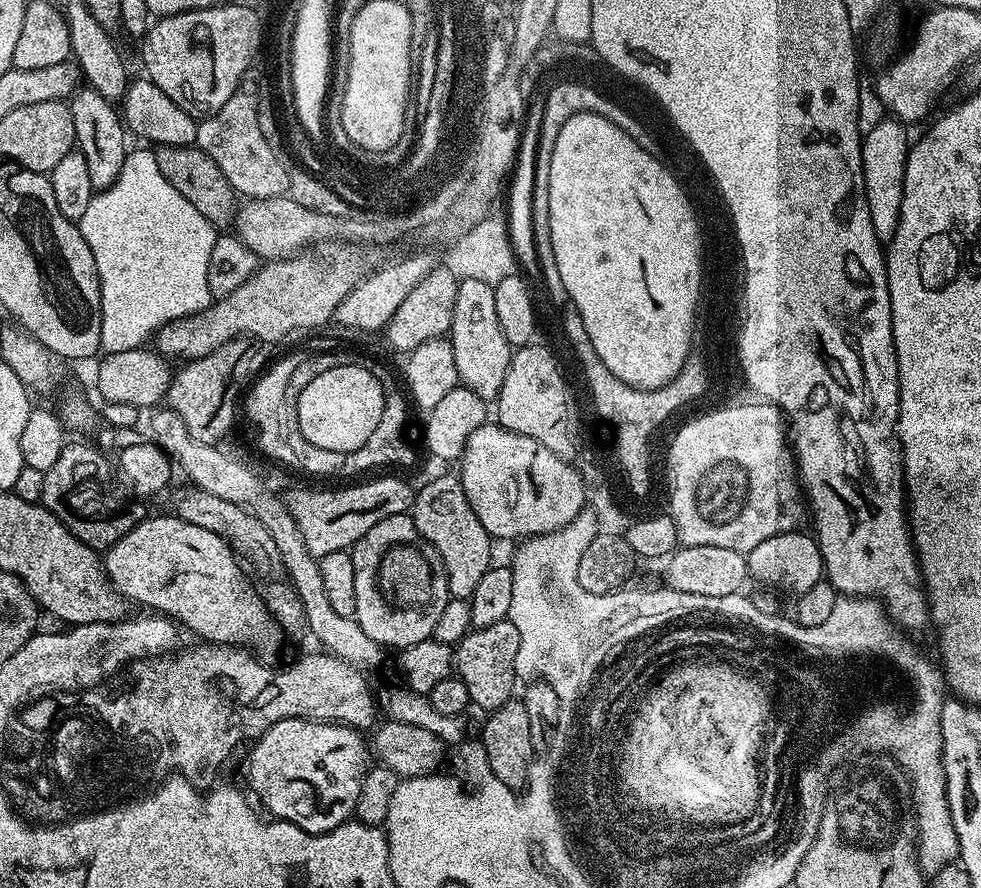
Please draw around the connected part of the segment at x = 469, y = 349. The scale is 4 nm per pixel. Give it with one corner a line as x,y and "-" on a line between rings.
466,278
457,283
450,339
460,384
474,390
474,394
478,394
478,398
485,402
495,401
502,390
502,382
506,382
506,370
510,370
514,349
506,342
502,326
498,326
498,310
494,307
494,287
475,278

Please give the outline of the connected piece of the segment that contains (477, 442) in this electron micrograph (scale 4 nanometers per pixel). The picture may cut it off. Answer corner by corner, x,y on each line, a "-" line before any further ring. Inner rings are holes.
486,422
470,434
458,467
460,484
464,487
474,514
478,514
478,522
482,522
488,535
497,541
519,541
521,538
543,536
546,532
557,532
570,523
572,513
576,512
577,505
580,504
580,486
572,472
564,468
559,460
549,456
539,444
535,444
534,438
514,434
496,422

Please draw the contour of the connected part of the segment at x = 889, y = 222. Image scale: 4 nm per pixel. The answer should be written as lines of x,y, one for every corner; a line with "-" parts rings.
895,118
880,120
862,136
862,166
864,167
864,193
870,206
870,222
874,222
874,234
881,242
890,242
898,230
898,218
902,210
902,190
906,178
906,162
910,139
903,123

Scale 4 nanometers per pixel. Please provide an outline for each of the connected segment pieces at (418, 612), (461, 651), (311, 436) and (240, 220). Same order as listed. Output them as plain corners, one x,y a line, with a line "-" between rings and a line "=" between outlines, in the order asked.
408,514
382,518
351,549
354,562
354,619
385,649
405,650
431,637
448,601
448,579
438,550
420,539
=
507,620
494,622
494,626
473,628
467,636
455,645
455,675
466,682
466,690
470,690
470,698
475,707
485,708
491,714
502,707
507,700
513,699
518,679
515,672
515,655
520,645
517,627
=
334,366
324,374
318,374
298,398
298,423
302,434
322,450
350,453
366,442
378,426
384,413
384,391
362,366
=
287,194
278,198
261,200
245,199
234,212
235,235
239,236
251,252
261,261
287,260
299,253
303,244
308,244
316,236
318,217
306,206
298,206

